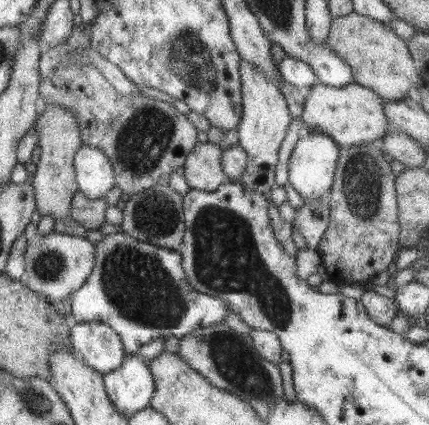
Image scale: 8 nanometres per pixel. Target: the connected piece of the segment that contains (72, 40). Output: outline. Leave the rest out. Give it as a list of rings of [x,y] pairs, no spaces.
[[[73,29],[67,40],[50,49],[42,48],[38,62],[39,83],[37,92],[42,101],[47,104],[61,104],[65,106],[78,123],[81,143],[99,149],[111,162],[114,173],[113,182],[126,197],[137,189],[147,189],[159,183],[161,175],[174,172],[177,167],[184,165],[187,154],[197,143],[197,131],[187,116],[177,110],[171,103],[157,100],[142,93],[121,95],[117,93],[109,82],[91,65],[78,65],[70,61],[74,57],[74,50],[79,49],[79,39],[87,39],[81,29]]]

